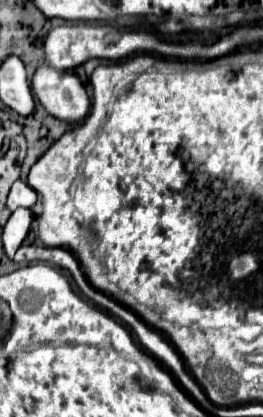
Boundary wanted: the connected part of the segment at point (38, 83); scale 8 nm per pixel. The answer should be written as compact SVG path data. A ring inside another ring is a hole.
M50 65L36 69L32 79L32 91L44 109L70 125L86 119L90 111L90 99L80 79L70 71L56 71Z

